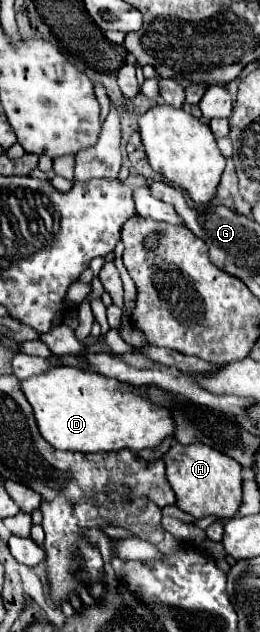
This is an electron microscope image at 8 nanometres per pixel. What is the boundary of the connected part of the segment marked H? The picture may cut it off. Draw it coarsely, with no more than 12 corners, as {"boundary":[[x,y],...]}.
{"boundary":[[171,443],[163,461],[181,511],[231,519],[241,465]]}

